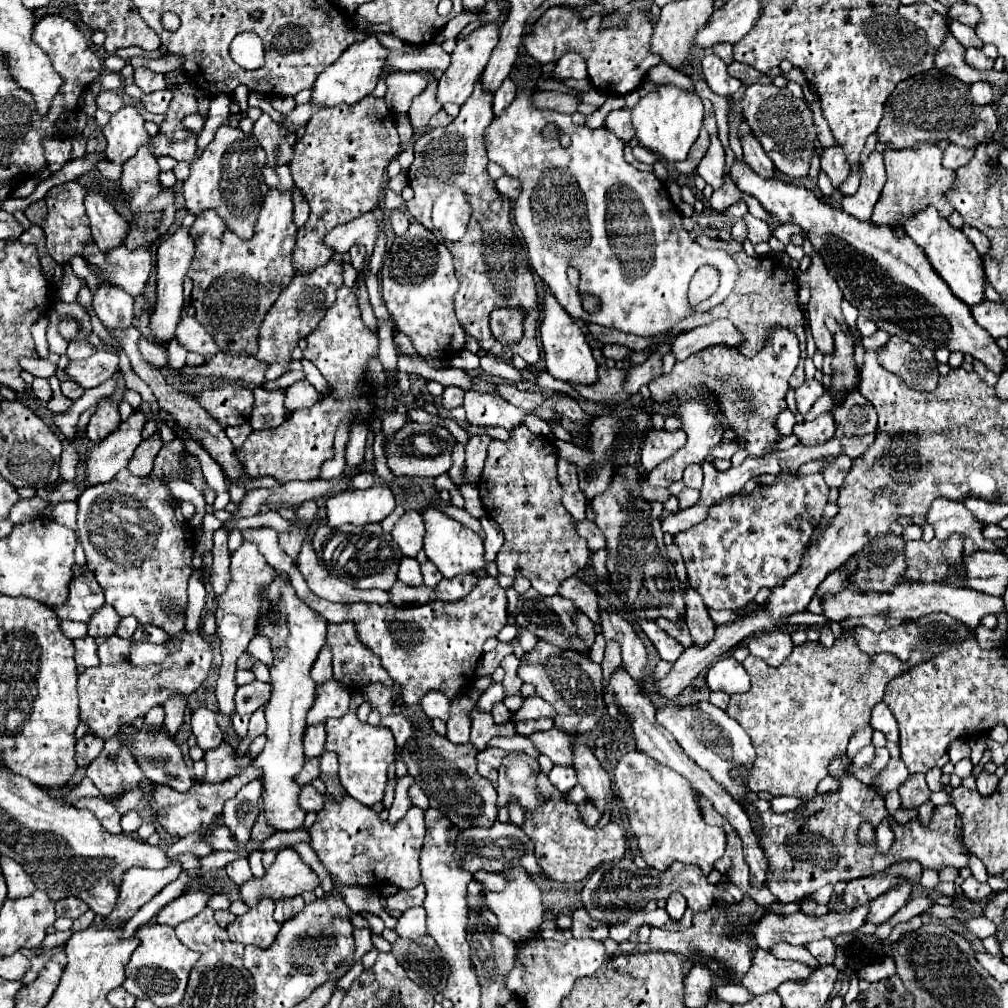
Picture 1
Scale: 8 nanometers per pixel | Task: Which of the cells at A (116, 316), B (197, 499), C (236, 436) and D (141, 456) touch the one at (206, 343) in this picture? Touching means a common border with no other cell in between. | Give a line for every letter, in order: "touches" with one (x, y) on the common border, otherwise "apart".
A: apart
B: apart
C: apart
D: apart

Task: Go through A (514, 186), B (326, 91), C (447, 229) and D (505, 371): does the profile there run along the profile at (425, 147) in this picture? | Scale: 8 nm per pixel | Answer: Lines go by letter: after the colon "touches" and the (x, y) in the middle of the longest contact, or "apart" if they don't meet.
A: touches (500, 192)
B: apart
C: touches (468, 204)
D: touches (498, 358)

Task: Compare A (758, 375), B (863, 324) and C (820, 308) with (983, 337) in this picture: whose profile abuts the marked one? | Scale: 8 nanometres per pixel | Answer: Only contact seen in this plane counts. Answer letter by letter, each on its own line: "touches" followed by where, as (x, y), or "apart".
A: apart
B: touches (870, 320)
C: touches (825, 265)

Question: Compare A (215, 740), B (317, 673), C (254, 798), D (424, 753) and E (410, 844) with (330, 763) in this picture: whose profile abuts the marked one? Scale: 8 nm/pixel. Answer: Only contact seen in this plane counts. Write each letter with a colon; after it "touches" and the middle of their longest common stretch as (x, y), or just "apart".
A: apart
B: apart
C: apart
D: apart
E: touches (334, 797)

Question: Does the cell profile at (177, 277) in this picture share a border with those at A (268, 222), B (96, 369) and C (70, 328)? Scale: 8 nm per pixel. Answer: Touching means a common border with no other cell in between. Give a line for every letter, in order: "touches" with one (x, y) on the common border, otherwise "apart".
A: touches (194, 250)
B: apart
C: apart

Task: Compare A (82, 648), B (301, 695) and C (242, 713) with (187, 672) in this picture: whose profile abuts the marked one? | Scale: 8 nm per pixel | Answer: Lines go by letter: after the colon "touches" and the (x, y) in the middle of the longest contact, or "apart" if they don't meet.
A: touches (89, 667)
B: apart
C: apart

